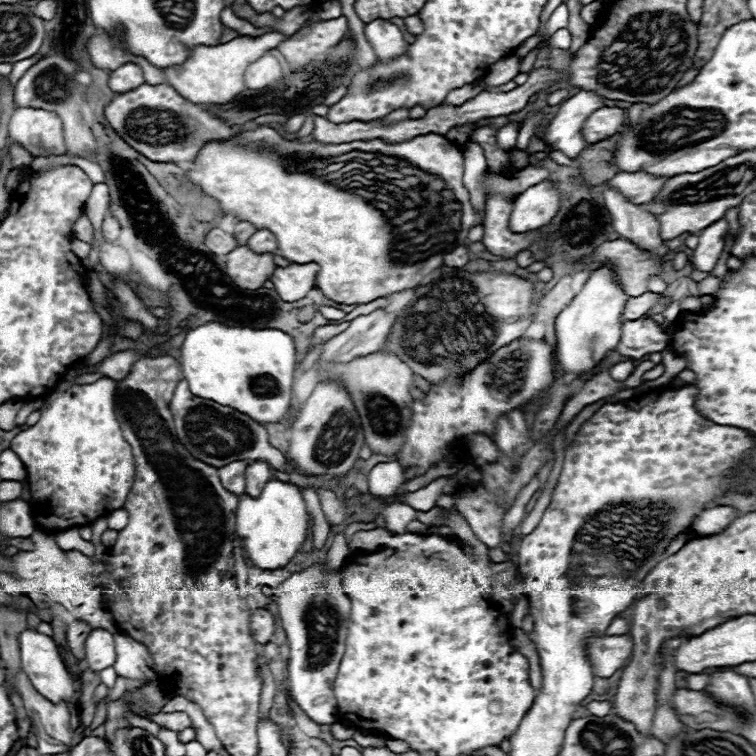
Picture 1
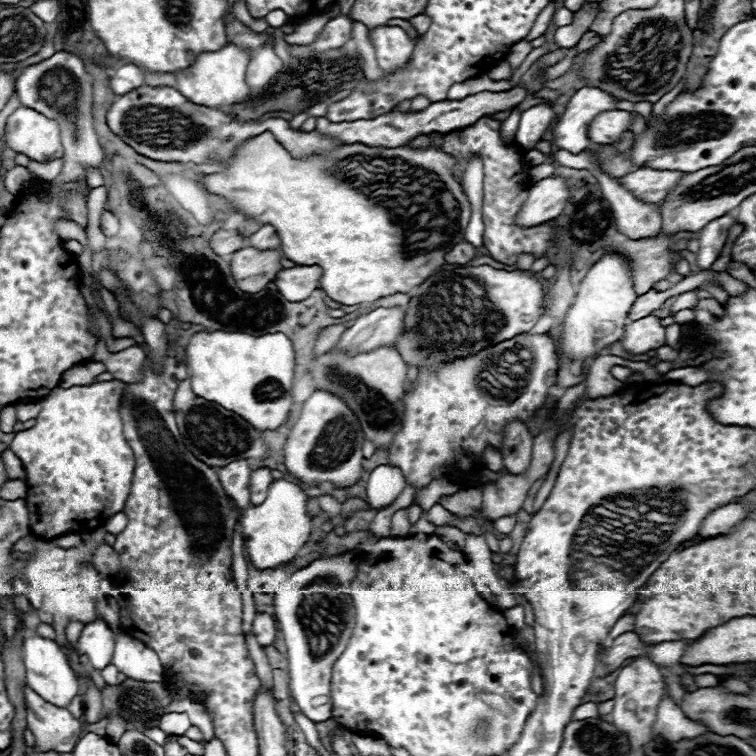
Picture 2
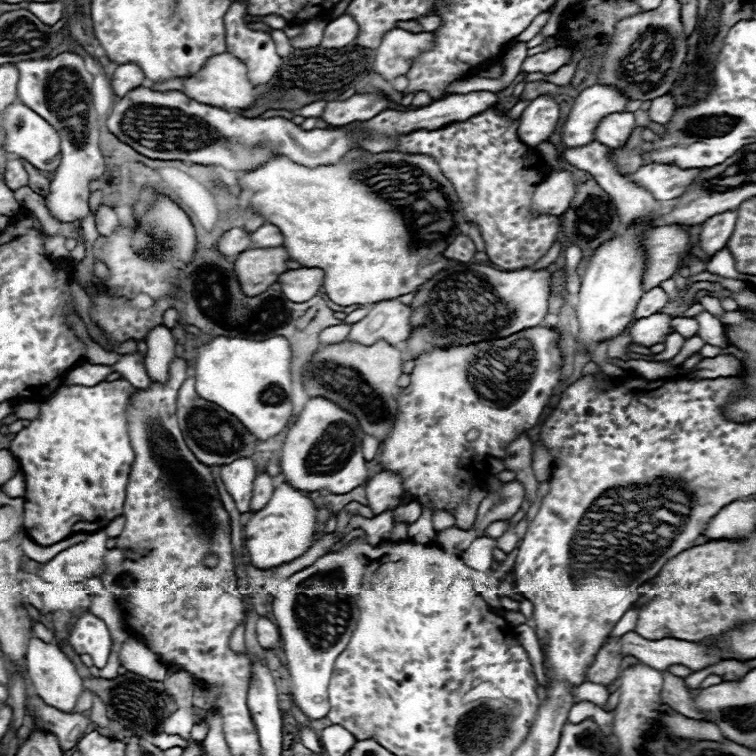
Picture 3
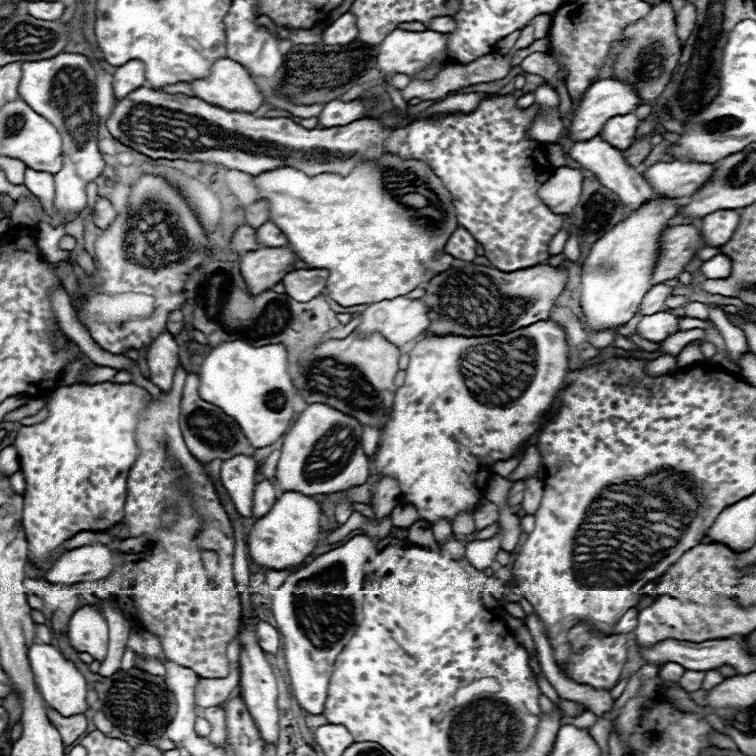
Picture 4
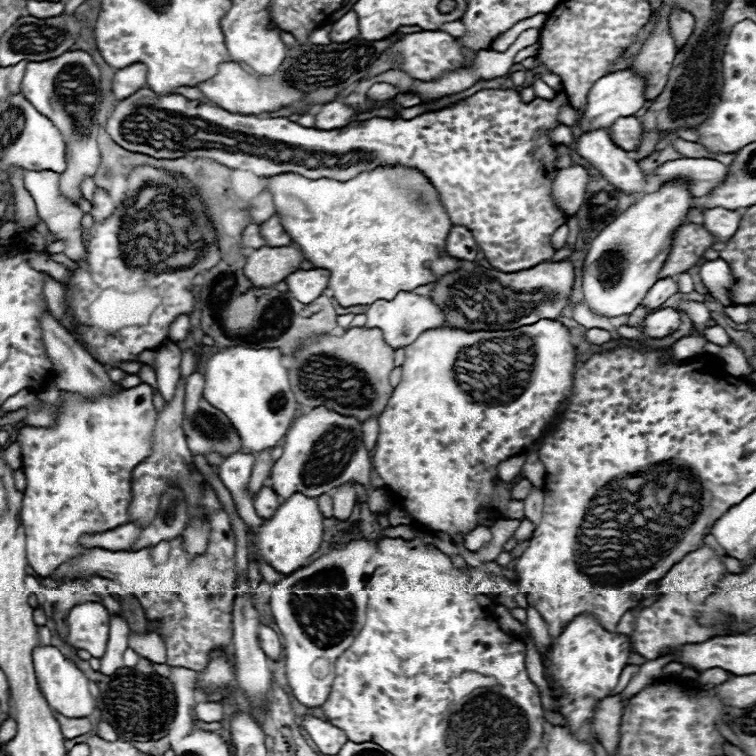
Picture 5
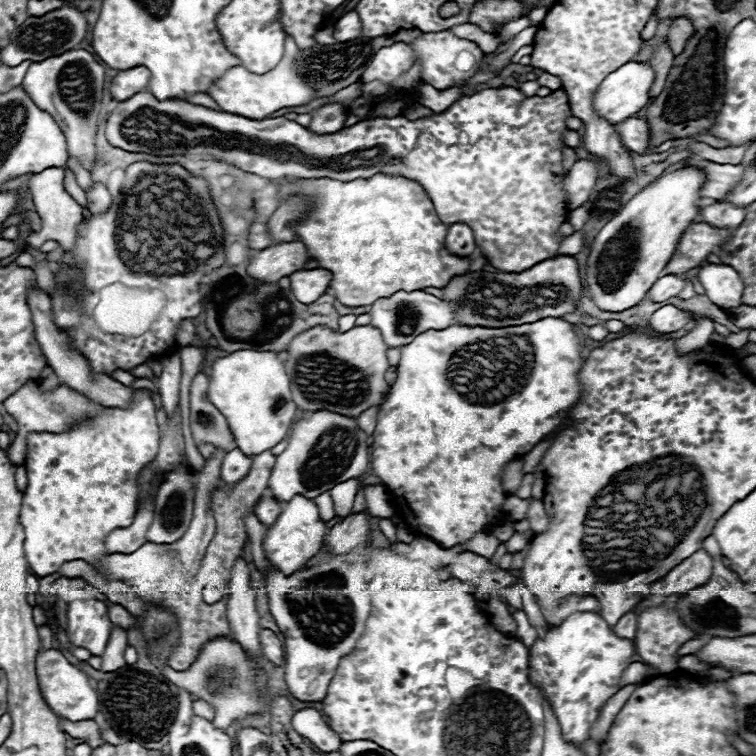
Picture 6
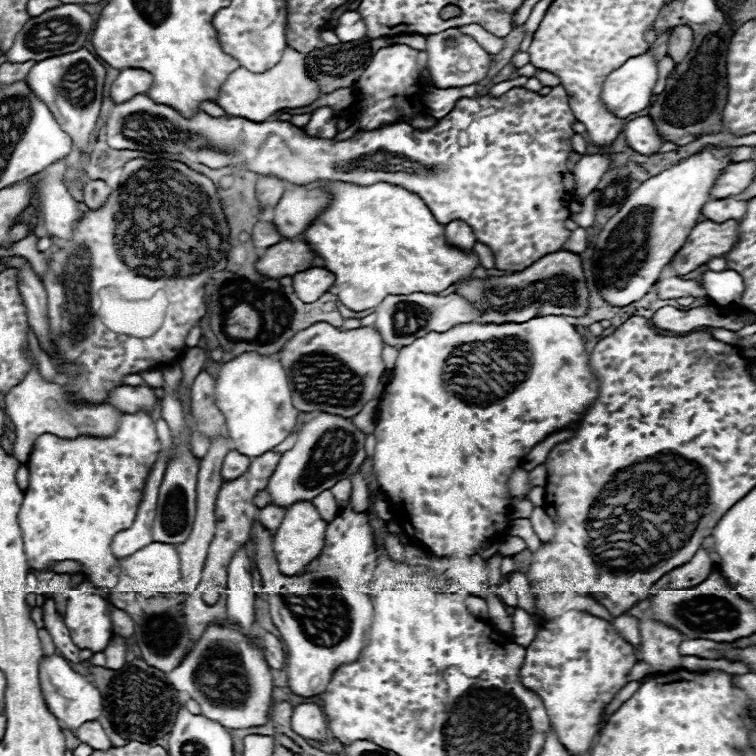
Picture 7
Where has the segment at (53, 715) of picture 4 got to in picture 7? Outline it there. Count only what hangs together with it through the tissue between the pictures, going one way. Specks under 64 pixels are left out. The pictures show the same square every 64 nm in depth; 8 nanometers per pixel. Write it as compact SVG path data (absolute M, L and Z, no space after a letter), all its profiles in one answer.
M92 722L92 724L82 724L76 732L74 732L76 738L80 738L84 744L92 746L94 750L108 750L112 748L110 740L108 740L108 734L104 732L104 728L100 726L100 722Z

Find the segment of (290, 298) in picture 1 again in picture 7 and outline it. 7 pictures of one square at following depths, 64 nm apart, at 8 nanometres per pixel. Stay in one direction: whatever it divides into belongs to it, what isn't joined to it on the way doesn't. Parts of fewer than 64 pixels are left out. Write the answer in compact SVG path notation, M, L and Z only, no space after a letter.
M308 268L292 276L292 286L296 296L310 304L316 302L322 294L326 294L334 284L334 280L336 280L334 274L326 268Z

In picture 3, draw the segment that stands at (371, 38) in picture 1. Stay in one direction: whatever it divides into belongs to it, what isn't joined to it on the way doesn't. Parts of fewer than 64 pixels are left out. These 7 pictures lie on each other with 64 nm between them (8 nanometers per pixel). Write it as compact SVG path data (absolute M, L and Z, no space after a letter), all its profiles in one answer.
M392 28L382 36L380 46L376 48L374 70L380 72L384 80L394 80L396 76L406 74L414 58L430 46L432 34L428 32L412 34L402 28Z

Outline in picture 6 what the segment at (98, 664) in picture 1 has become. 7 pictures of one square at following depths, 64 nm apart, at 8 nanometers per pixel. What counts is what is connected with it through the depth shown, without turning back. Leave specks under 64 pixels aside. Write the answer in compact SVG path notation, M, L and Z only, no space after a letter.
M76 600L68 604L66 616L68 640L90 650L92 656L102 656L112 628L106 604L100 600Z

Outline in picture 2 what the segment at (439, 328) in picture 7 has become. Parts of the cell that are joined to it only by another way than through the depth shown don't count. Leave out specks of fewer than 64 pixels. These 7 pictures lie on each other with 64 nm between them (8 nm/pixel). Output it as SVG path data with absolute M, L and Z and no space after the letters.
M400 306L396 308L376 308L360 318L354 320L354 324L342 332L338 344L332 348L334 352L370 352L372 348L378 348L380 344L388 346L396 342L396 338L402 332L402 320L404 310Z

